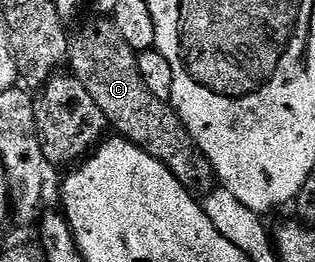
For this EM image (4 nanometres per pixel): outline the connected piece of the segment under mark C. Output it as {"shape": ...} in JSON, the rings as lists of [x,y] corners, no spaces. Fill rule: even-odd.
{"shape":[[[114,19],[91,20],[79,33],[70,37],[70,71],[89,90],[93,102],[101,106],[108,125],[115,128],[124,140],[132,140],[138,148],[143,148],[157,162],[164,164],[192,194],[214,192],[216,177],[211,171],[209,158],[197,146],[189,130],[181,122],[170,103],[157,94],[152,94],[137,70],[137,53],[121,38]]]}

